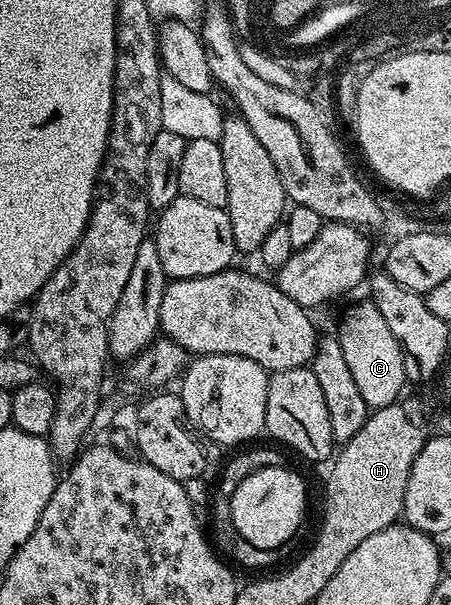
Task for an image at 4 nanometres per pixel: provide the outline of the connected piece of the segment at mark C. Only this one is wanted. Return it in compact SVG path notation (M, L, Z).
M371 300L360 302L345 312L336 339L342 346L342 356L357 383L358 392L371 409L385 408L401 397L401 390L408 380L404 352Z

